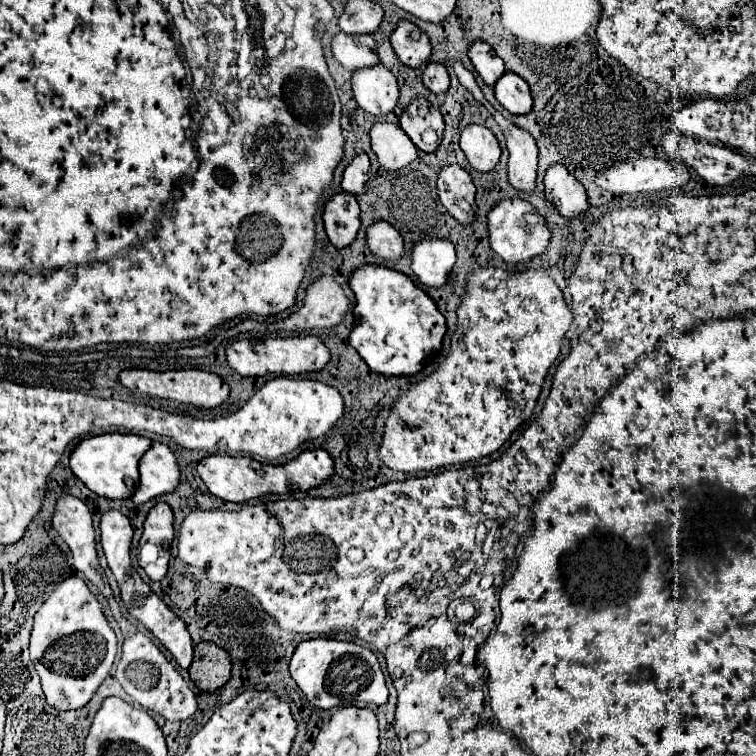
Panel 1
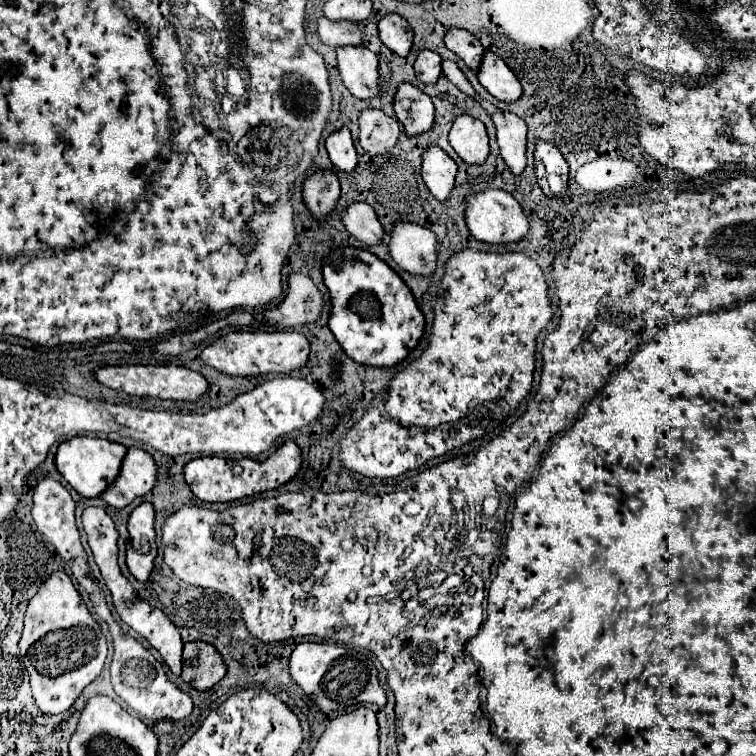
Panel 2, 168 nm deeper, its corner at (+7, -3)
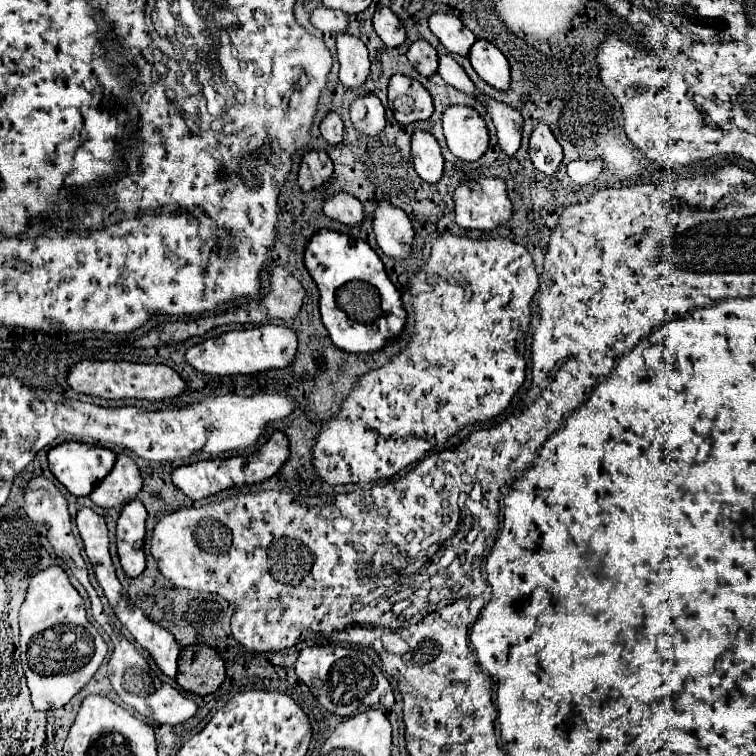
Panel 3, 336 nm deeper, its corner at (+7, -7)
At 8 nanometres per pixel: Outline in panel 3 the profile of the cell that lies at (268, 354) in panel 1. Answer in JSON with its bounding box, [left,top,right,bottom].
[184,324,298,376]

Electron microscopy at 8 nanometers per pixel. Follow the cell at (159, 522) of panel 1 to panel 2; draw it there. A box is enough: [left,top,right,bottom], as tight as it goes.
[126,502,156,582]

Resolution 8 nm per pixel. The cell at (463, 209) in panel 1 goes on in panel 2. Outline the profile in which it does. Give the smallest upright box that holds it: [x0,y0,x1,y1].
[422,146,458,204]

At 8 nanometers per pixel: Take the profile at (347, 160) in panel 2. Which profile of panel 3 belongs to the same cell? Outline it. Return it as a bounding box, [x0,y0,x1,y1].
[320,112,344,144]

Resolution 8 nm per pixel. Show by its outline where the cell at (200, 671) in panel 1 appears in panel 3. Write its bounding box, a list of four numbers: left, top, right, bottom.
[176,646,224,696]

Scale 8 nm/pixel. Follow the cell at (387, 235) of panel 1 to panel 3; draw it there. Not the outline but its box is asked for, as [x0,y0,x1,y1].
[324,192,364,226]

